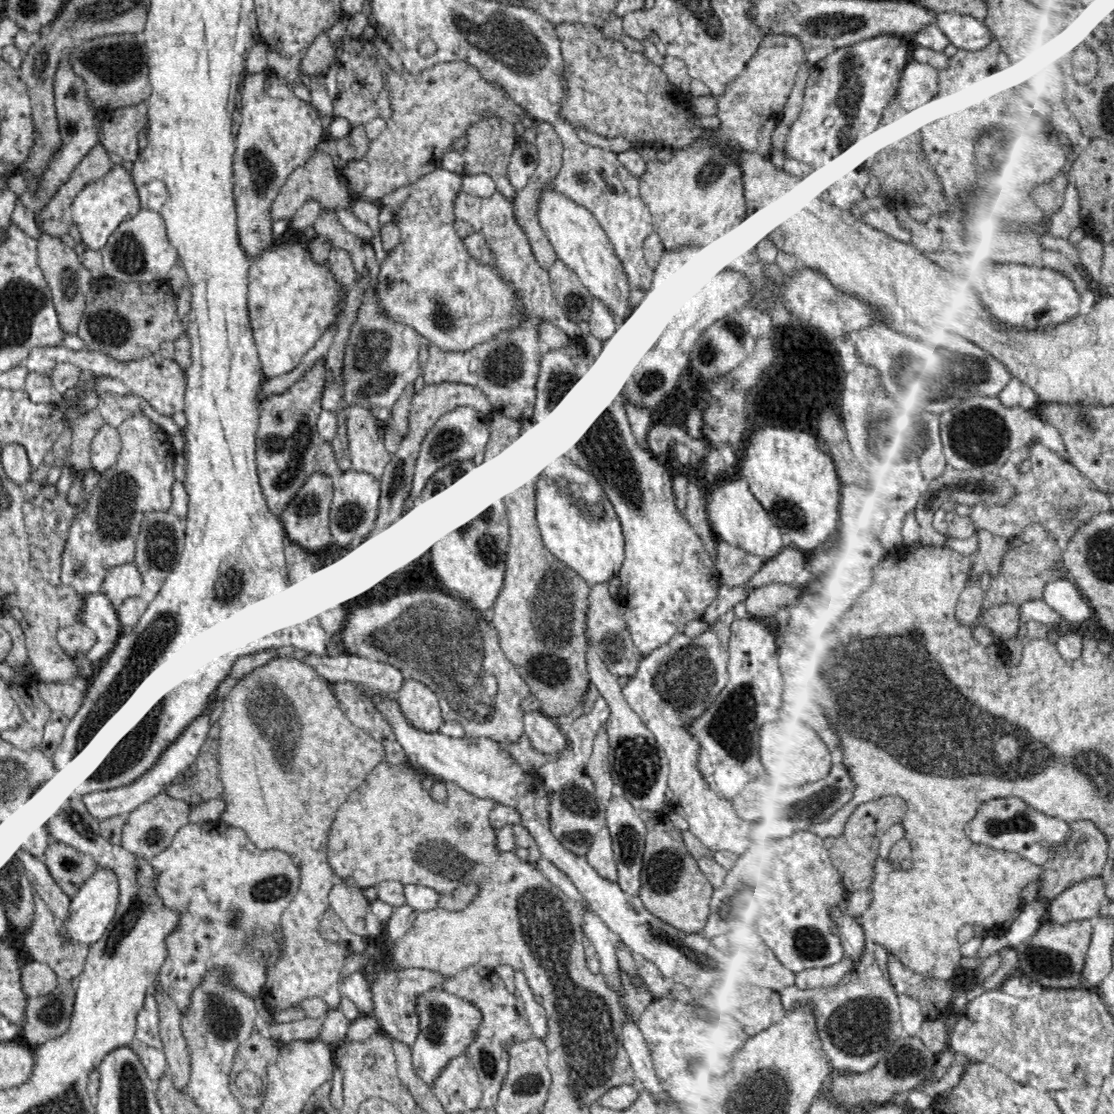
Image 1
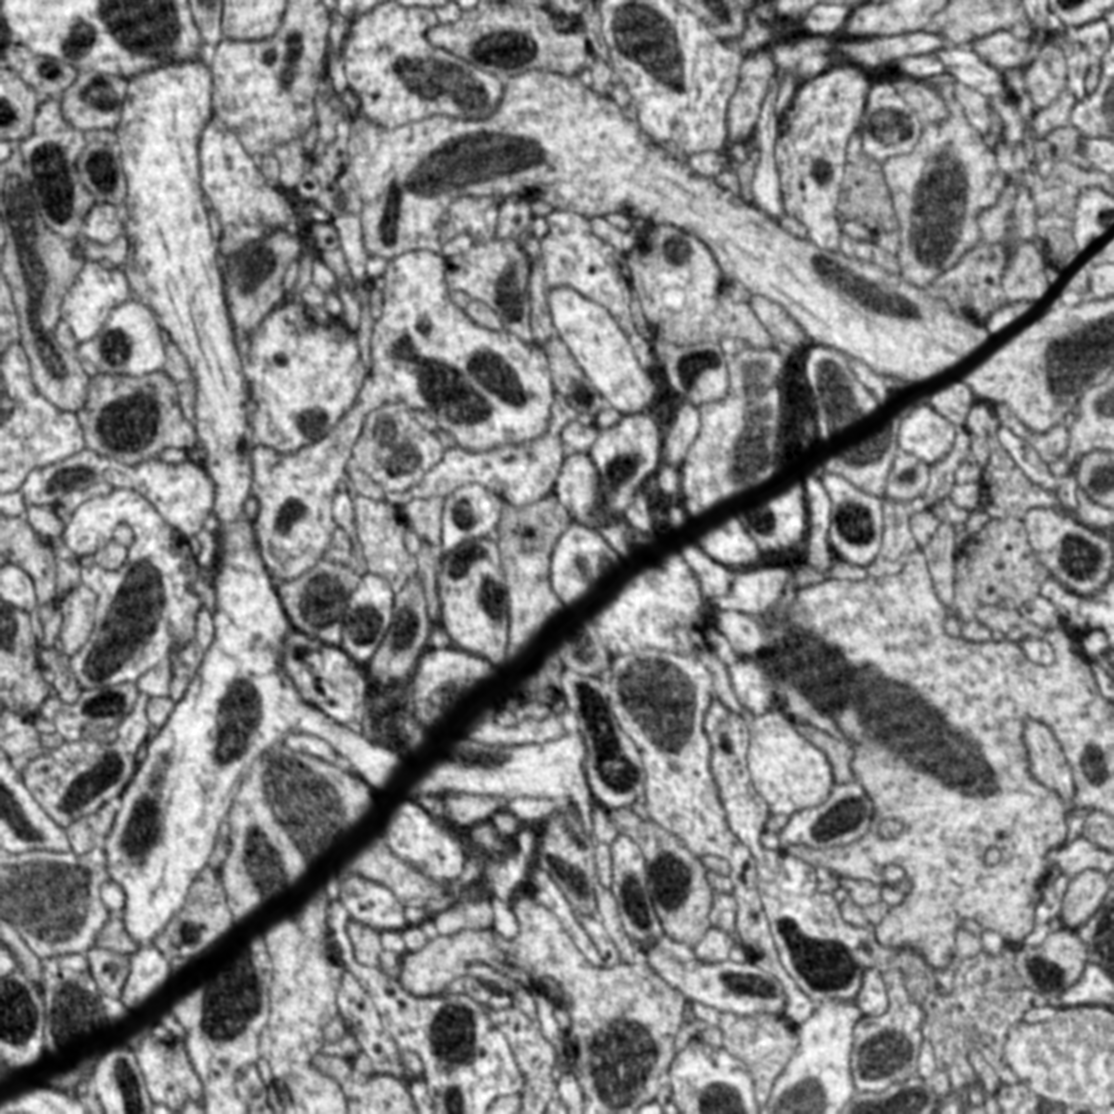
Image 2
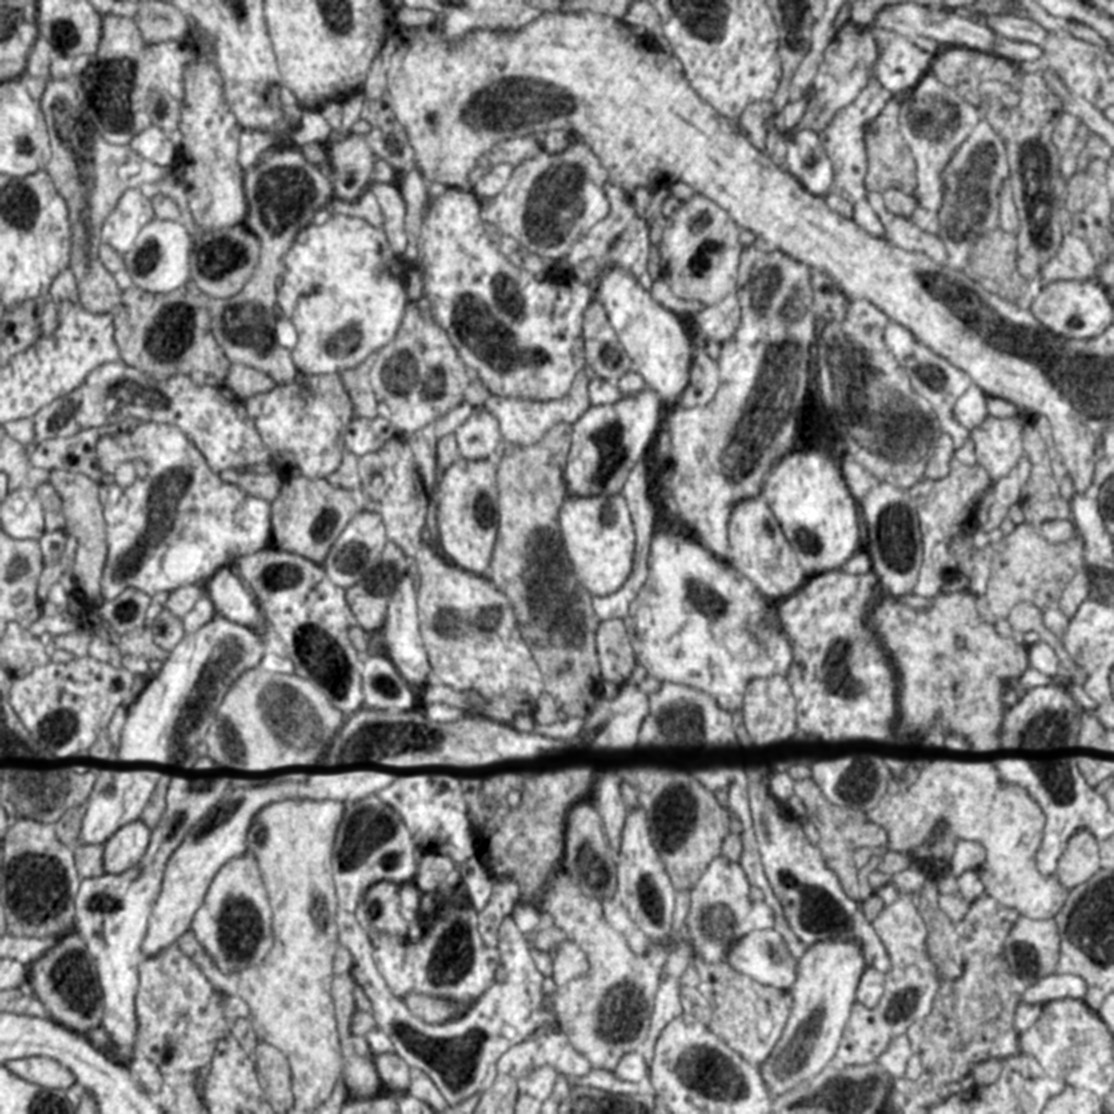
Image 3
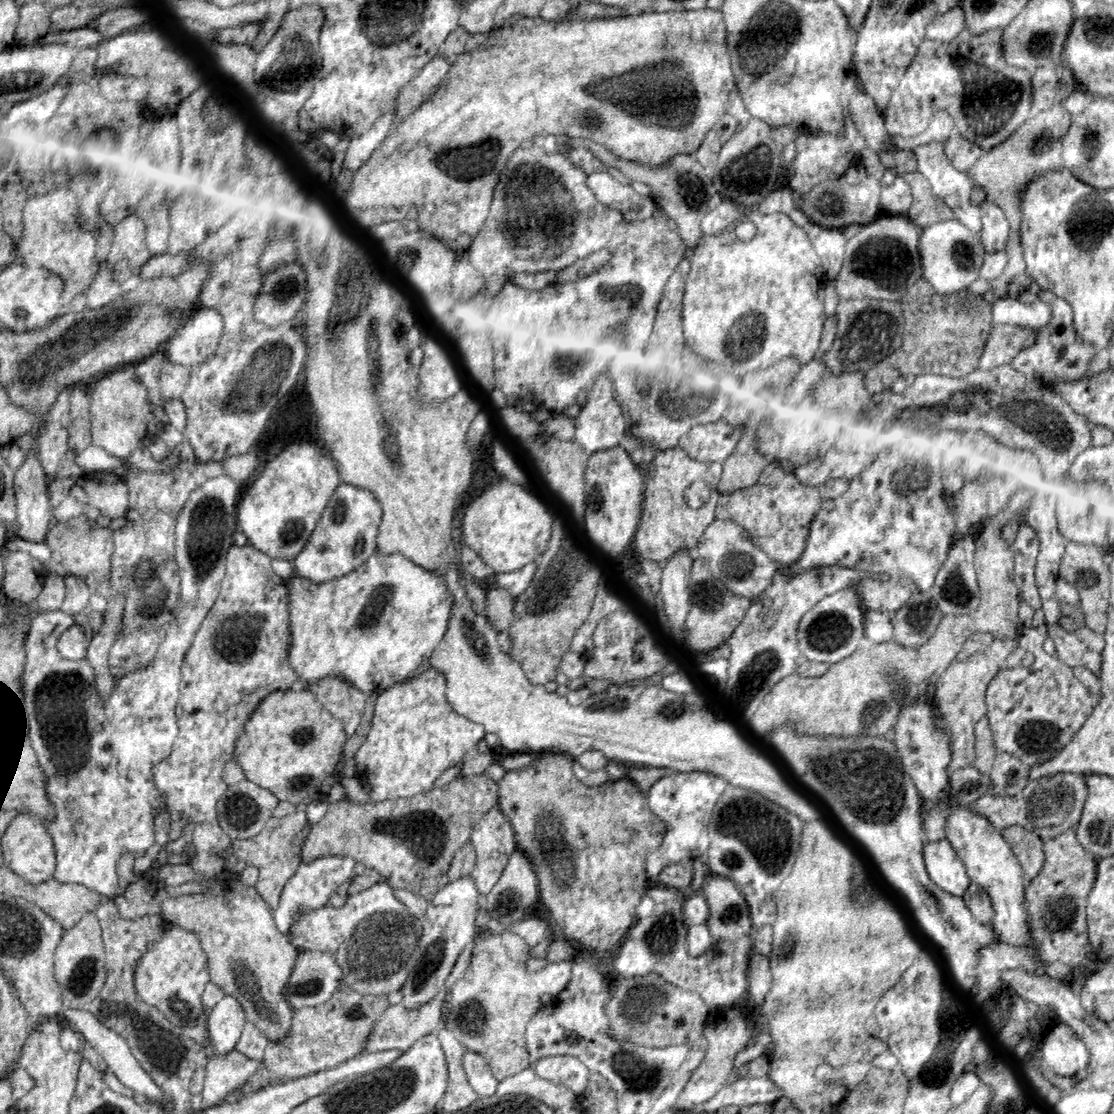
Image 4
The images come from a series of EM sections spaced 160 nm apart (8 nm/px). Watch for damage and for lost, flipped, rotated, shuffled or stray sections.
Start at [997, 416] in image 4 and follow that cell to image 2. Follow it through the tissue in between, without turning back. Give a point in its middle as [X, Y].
[182, 494]

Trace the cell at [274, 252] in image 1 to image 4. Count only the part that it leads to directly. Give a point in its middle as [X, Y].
[760, 300]

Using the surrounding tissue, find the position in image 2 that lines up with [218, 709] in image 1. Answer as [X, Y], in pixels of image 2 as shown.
[229, 787]

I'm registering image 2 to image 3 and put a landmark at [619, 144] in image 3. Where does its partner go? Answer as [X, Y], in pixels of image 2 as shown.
[584, 199]

